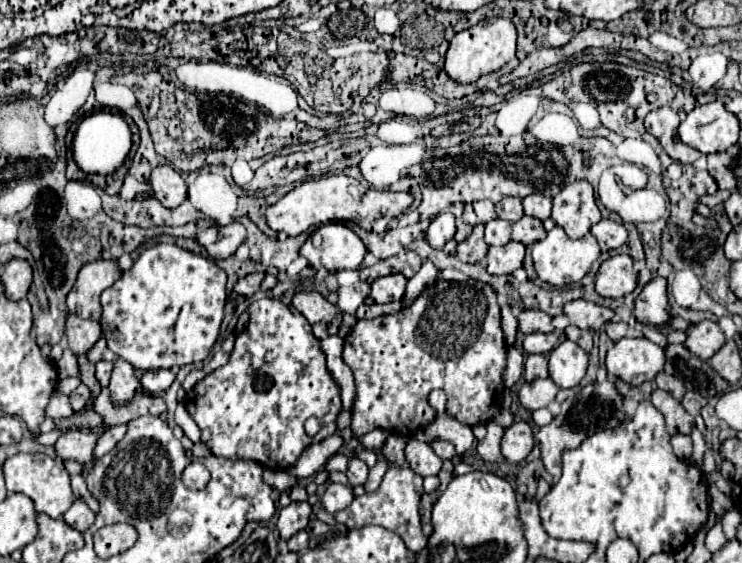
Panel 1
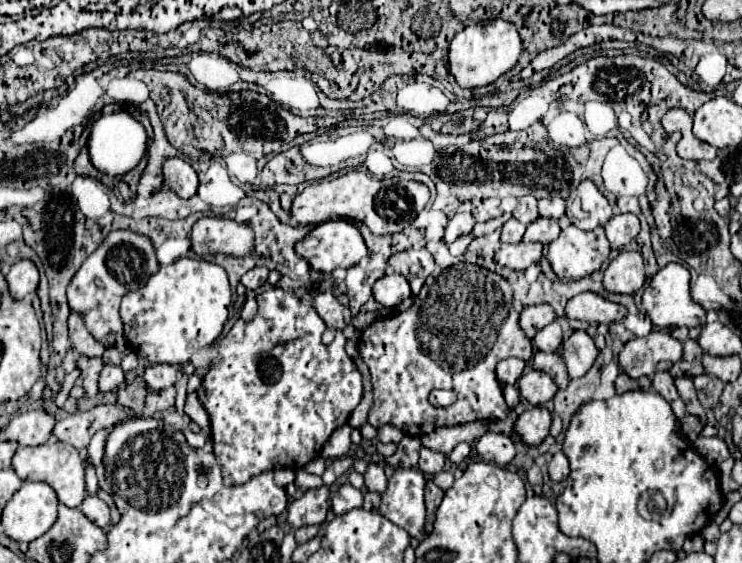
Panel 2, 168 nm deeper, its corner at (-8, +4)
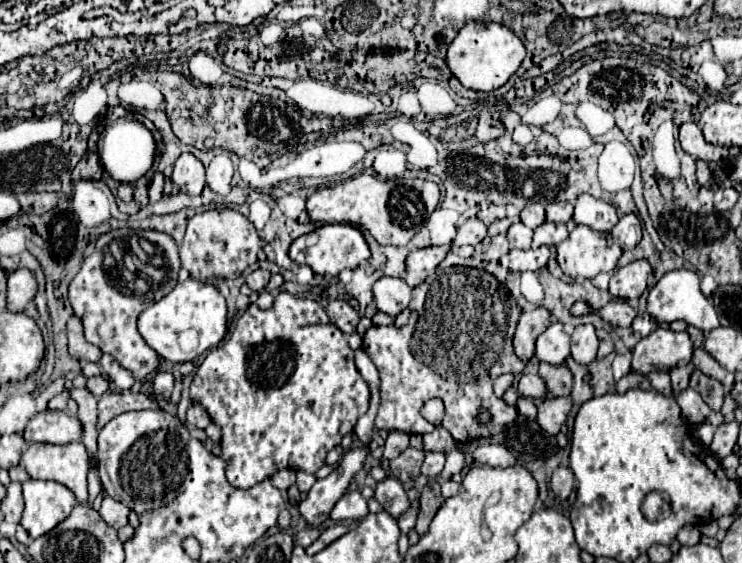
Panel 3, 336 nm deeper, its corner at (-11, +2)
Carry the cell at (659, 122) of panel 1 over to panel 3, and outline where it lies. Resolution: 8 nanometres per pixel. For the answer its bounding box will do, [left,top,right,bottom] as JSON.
[679,122,725,160]

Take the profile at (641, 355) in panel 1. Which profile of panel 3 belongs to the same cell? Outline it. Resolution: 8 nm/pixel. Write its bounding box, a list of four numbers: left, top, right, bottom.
[633,326,689,374]

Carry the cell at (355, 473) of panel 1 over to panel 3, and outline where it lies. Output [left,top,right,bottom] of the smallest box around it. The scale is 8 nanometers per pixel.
[375,476,409,520]

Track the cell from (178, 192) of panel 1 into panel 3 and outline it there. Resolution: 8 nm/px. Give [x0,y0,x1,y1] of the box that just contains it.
[171,152,205,194]

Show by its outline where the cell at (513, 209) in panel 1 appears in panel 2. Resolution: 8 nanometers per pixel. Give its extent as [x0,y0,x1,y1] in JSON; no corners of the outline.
[512,196,538,224]

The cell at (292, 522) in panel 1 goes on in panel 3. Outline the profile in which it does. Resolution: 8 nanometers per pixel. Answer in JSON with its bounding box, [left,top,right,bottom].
[299,448,367,526]

